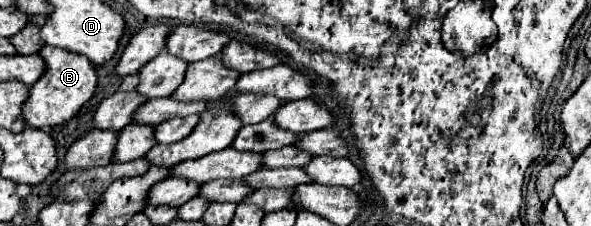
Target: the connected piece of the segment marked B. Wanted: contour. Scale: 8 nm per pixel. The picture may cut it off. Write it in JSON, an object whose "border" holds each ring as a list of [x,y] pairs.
{"border":[[[45,45],[39,55],[47,63],[47,71],[43,77],[31,87],[29,99],[23,105],[23,117],[27,123],[35,129],[45,129],[45,127],[55,127],[71,121],[79,109],[93,97],[97,89],[97,73],[91,65],[91,61],[79,53],[71,53],[59,47]]]}

